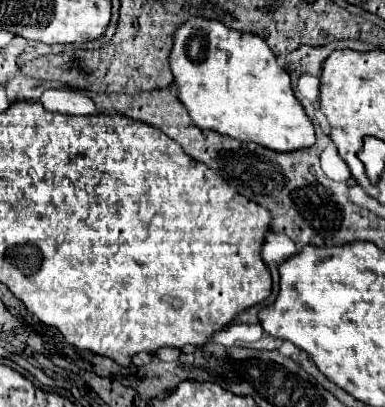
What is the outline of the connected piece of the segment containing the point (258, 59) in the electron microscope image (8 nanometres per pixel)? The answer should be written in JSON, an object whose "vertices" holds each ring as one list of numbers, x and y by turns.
{"vertices":[[190,17,176,29,174,49,170,53,170,67,176,79,178,99,186,105,192,121,198,127,228,135,238,141,252,141,280,153,306,149,316,143,314,125,306,115,302,103,294,97,290,75,278,65,276,55,258,35,228,29,220,21]]}

